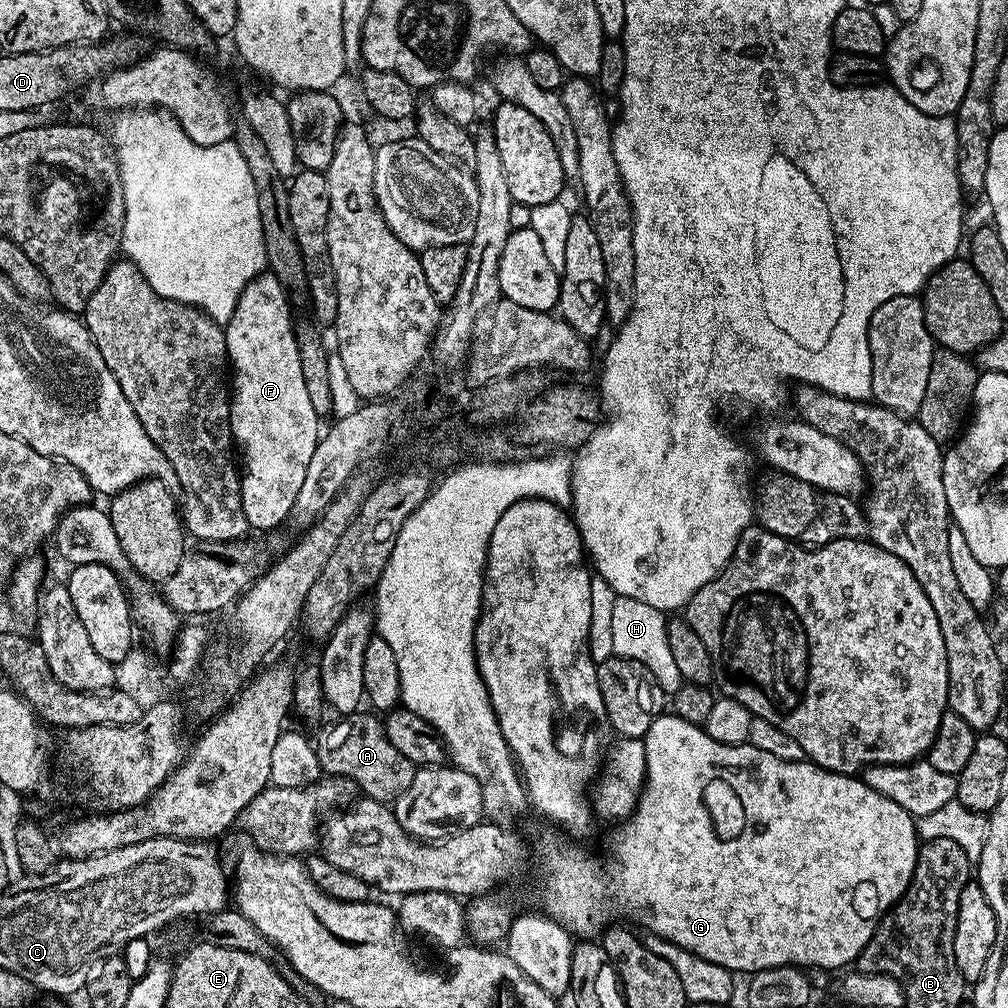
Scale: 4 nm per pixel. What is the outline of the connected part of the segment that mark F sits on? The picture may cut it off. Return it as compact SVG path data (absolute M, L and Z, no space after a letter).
M271 274L256 276L241 294L236 310L224 328L230 372L234 377L234 387L230 392L230 422L235 447L244 451L240 488L244 490L242 510L249 526L280 524L291 517L292 501L298 498L298 490L302 490L308 459L314 454L318 439L318 417L306 391L306 381L302 378L302 358L298 356L294 317L288 302L289 293L278 278Z

